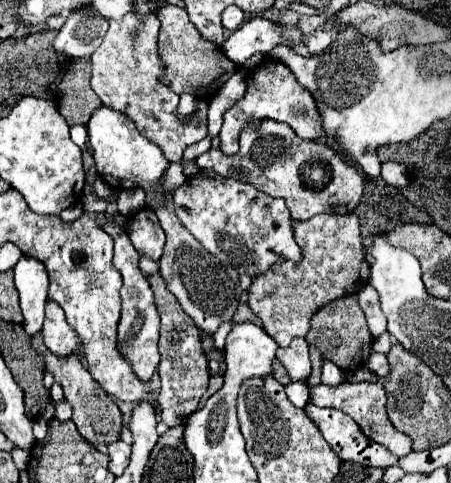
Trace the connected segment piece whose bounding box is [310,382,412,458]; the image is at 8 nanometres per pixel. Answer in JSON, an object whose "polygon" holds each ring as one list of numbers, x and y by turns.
{"polygon":[[342,382,338,386,326,386,326,384,318,384,314,388,310,388,310,402,322,408,336,408,342,410,344,414,348,414,352,420,356,420,356,424,360,426,360,430,374,440,376,444,388,448,392,454,396,454,398,458,406,456,412,452,412,440,398,432,392,422,386,416,386,392,384,386,380,382]]}

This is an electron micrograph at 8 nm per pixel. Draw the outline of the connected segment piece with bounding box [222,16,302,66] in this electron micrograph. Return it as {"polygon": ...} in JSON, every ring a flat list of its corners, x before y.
{"polygon":[[254,16,228,36,228,40,222,44,222,52,232,62,242,66,256,52,266,54,278,44,292,44,300,38,302,34,292,26,280,26,266,18]]}

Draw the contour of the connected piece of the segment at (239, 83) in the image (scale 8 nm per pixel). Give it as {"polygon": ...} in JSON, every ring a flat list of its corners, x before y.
{"polygon":[[236,72,230,82,226,82,220,92,213,96,208,106,208,135,218,136,222,126,222,116,225,111,234,106,238,100,242,100,246,94,246,78]]}

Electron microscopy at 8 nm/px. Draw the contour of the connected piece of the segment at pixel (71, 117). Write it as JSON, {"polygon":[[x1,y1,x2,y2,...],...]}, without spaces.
{"polygon":[[74,60,56,90,58,110,70,126,88,124,94,110,102,106,90,88,90,60]]}

